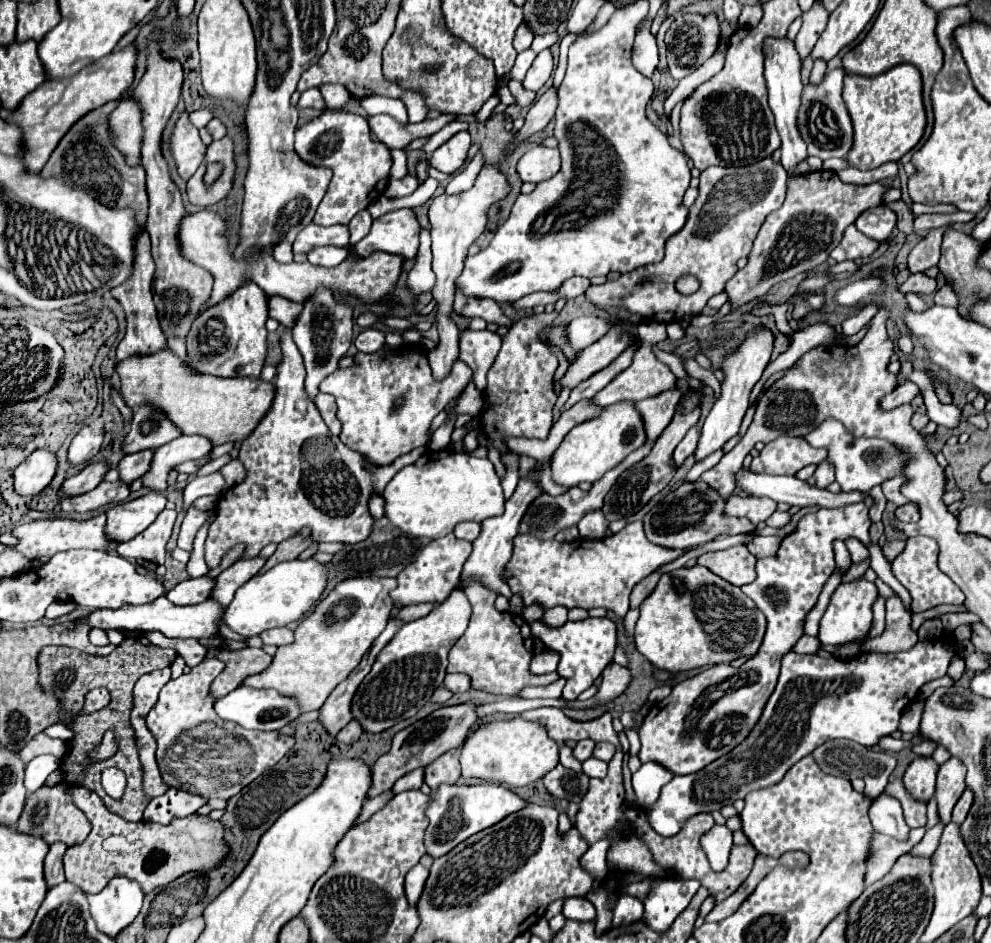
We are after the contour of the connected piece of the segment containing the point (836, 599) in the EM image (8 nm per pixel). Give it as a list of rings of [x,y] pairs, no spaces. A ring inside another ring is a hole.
[[[862,576],[852,580],[852,582],[842,582],[832,598],[830,604],[820,620],[820,638],[824,644],[842,644],[842,642],[852,642],[862,636],[866,636],[870,624],[872,624],[872,604],[878,598],[878,590],[872,582],[864,580]]]

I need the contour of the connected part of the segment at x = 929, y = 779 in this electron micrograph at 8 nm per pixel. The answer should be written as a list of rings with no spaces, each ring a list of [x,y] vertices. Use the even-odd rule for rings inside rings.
[[[926,756],[916,758],[904,774],[906,792],[914,800],[924,800],[924,804],[928,804],[928,800],[934,796],[936,772],[938,772],[938,766],[932,758],[926,758]]]

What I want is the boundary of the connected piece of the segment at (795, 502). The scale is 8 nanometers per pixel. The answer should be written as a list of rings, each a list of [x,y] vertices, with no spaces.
[[[740,468],[738,472],[734,472],[734,482],[736,486],[750,498],[760,498],[760,496],[766,496],[766,498],[772,498],[774,502],[786,502],[790,506],[798,506],[798,508],[804,508],[804,506],[816,506],[816,508],[840,508],[840,506],[848,506],[848,504],[856,504],[856,502],[864,502],[866,494],[862,492],[838,492],[838,494],[832,494],[828,490],[820,490],[820,488],[814,488],[814,486],[808,486],[804,484],[802,480],[798,480],[796,476],[772,476],[772,474],[760,474],[760,472],[752,472],[750,468]]]

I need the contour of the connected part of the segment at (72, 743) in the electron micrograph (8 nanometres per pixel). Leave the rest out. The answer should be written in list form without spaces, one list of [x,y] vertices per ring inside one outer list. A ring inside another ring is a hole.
[[[130,636],[128,640],[124,640],[112,654],[108,656],[90,656],[84,654],[80,650],[68,648],[68,646],[46,646],[40,656],[38,656],[38,668],[40,668],[40,688],[46,692],[54,692],[56,698],[62,704],[62,718],[68,718],[70,722],[66,724],[74,736],[70,740],[66,740],[66,754],[62,758],[62,764],[80,764],[86,766],[84,774],[80,778],[80,786],[88,788],[92,792],[96,792],[106,808],[112,814],[118,814],[120,818],[128,820],[128,822],[140,822],[142,820],[142,812],[148,804],[148,798],[142,792],[142,764],[138,760],[138,752],[136,752],[136,744],[134,744],[134,730],[130,726],[130,708],[132,708],[132,688],[136,684],[136,680],[152,670],[160,670],[172,664],[172,660],[176,658],[174,650],[164,650],[164,648],[156,648],[148,638],[144,636]],[[92,688],[106,688],[112,696],[110,704],[98,712],[92,712],[88,716],[80,714],[82,704],[84,704],[84,696],[86,692],[90,692]],[[104,732],[116,732],[116,744],[118,744],[118,752],[102,762],[90,760],[88,752],[92,752],[94,748],[100,746]],[[108,766],[120,768],[126,774],[126,790],[124,796],[120,800],[110,798],[104,788],[100,786],[100,772]]]

